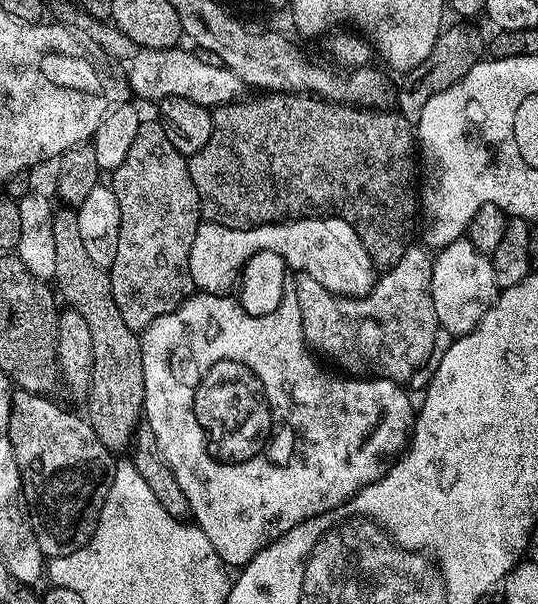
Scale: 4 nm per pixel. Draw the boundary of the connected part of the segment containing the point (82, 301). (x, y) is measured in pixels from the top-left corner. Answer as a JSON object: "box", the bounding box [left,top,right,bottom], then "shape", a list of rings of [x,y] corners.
{"box":[52,205,145,453],"shape":[[[65,205],[53,212],[53,232],[55,233],[55,273],[52,282],[57,283],[56,290],[61,290],[60,298],[66,299],[68,306],[87,321],[87,329],[91,332],[91,349],[93,350],[93,376],[87,402],[89,412],[87,418],[90,425],[95,429],[99,441],[114,453],[128,448],[132,444],[137,428],[142,426],[143,412],[145,409],[145,386],[143,385],[143,353],[141,352],[141,340],[138,332],[127,329],[123,317],[119,313],[119,305],[115,305],[115,297],[111,293],[111,281],[108,270],[95,261],[87,253],[83,245],[83,237],[79,237],[79,221],[74,208]]]}

